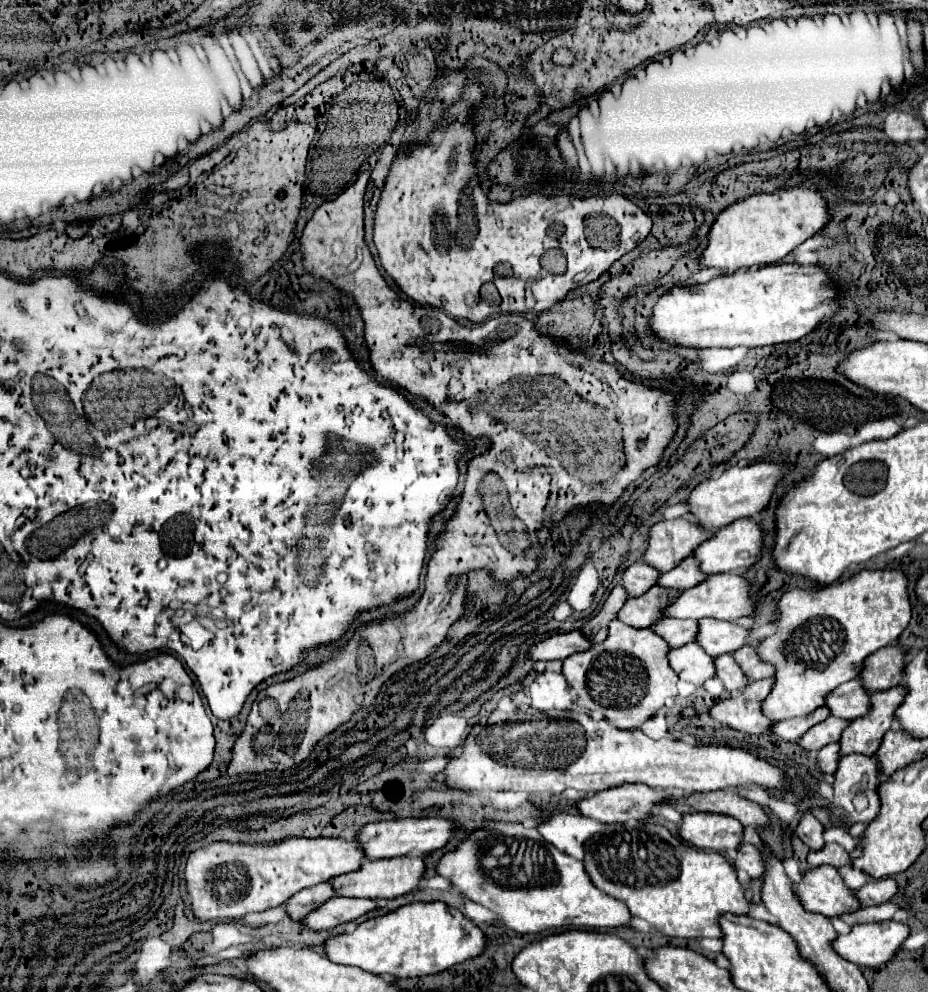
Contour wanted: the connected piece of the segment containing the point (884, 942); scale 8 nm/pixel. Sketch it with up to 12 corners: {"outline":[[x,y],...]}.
{"outline":[[894,920],[856,924],[832,948],[856,966],[894,956],[910,928]]}

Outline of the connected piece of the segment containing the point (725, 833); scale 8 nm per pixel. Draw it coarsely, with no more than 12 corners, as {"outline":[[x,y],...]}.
{"outline":[[714,812],[682,814],[680,838],[736,850],[742,824]]}

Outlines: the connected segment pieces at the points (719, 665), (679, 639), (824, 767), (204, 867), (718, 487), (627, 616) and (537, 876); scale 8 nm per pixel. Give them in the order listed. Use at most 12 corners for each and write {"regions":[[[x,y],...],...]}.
{"regions":[[[716,656],[716,676],[730,694],[748,684],[734,658]],[[664,618],[652,630],[670,648],[694,642],[696,620]],[[838,744],[824,746],[816,756],[822,774],[834,774]],[[338,838],[212,842],[188,856],[202,922],[282,906],[358,870]],[[730,466],[686,504],[714,534],[766,508],[780,468]],[[652,586],[628,598],[618,620],[648,628],[680,592]],[[488,820],[436,872],[522,934],[628,926],[536,828]]]}

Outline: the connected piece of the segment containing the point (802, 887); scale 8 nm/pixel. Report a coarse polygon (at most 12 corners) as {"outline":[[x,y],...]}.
{"outline":[[834,866],[794,884],[808,912],[828,918],[860,908]]}

